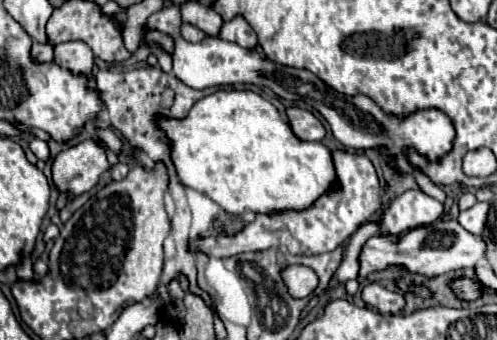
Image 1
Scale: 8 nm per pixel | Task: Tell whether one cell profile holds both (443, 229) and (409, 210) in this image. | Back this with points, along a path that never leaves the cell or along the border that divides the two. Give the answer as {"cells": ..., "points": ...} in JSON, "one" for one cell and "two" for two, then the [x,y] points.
{"cells":"two","points":[[379,232],[382,233],[382,235],[401,235],[402,233],[412,230],[413,228],[433,224],[433,222],[436,222],[438,219],[441,218]]}

